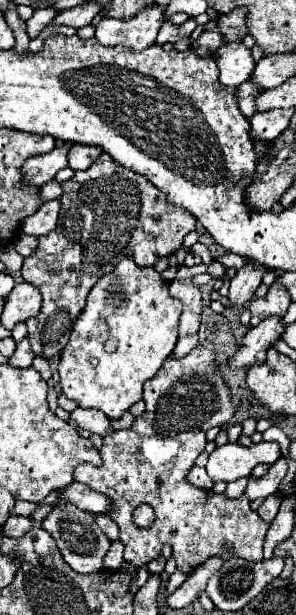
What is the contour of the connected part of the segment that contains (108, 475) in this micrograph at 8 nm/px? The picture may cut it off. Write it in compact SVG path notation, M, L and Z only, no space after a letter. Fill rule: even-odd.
M196 347L184 359L168 357L156 377L146 381L144 401L146 411L134 421L132 429L112 431L104 437L100 467L82 463L74 469L78 483L110 499L112 509L108 517L120 527L120 541L126 545L124 559L142 567L156 559L164 545L170 545L178 567L188 567L180 569L186 575L212 557L230 559L236 555L262 561L268 523L250 509L248 499L244 495L228 499L226 495L198 489L186 481L186 473L204 451L206 431L230 421L234 415L234 405L212 349ZM140 503L148 503L156 511L156 521L150 529L138 529L132 523L132 511ZM226 545L232 549L224 549Z

